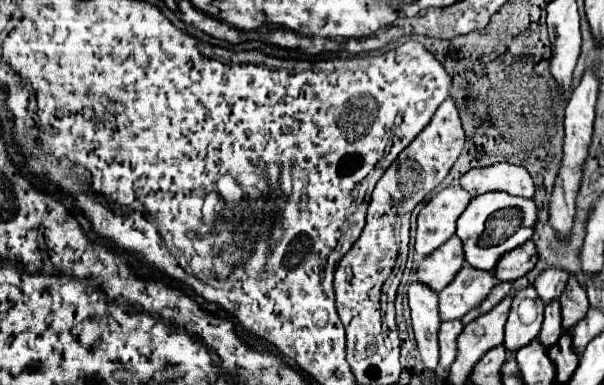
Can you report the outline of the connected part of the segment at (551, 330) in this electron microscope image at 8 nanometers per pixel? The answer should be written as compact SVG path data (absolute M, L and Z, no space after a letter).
M552 301L546 305L546 311L544 311L544 323L542 323L542 329L540 329L540 335L538 335L538 341L542 347L552 347L560 335L562 335L562 325L560 325L560 303L558 301Z

